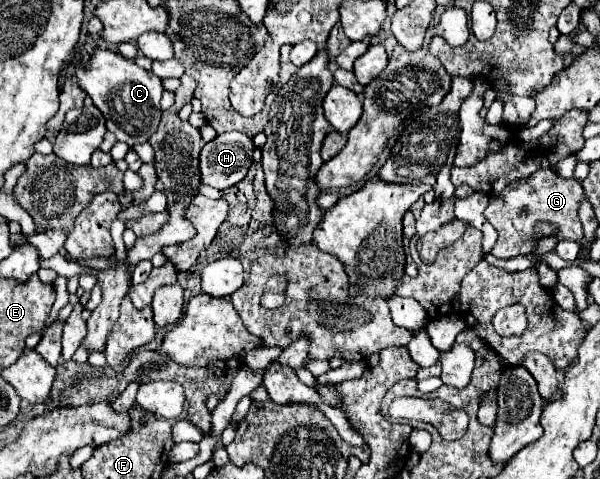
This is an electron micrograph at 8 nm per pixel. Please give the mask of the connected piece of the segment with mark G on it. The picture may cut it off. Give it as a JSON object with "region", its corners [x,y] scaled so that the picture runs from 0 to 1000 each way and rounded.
{"region":[[[893,357],[873,378],[847,382],[843,395],[830,407],[817,411],[817,424],[807,441],[810,457],[827,474],[830,503],[820,520],[820,532],[830,541],[850,541],[860,532],[887,532],[900,495],[893,495],[890,474],[900,461],[920,466],[927,482],[920,486],[930,503],[970,503],[973,482],[963,453],[967,420],[973,415],[973,395],[960,374],[937,374],[923,357]]]}

